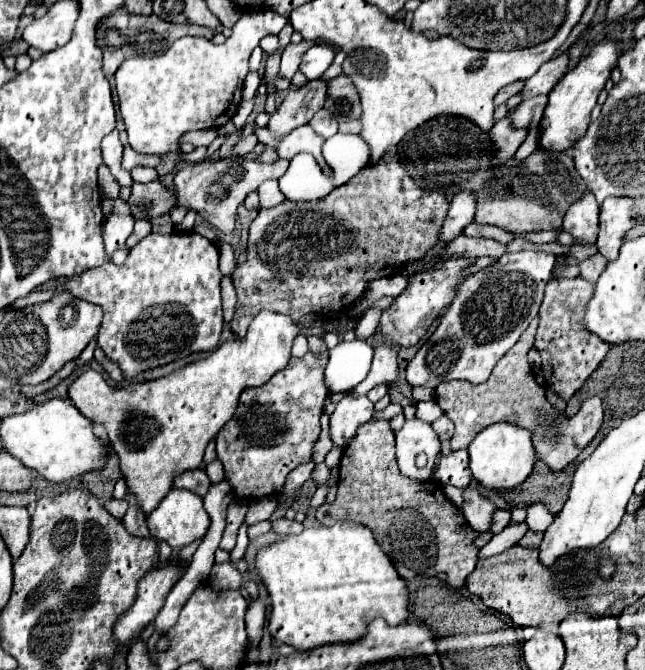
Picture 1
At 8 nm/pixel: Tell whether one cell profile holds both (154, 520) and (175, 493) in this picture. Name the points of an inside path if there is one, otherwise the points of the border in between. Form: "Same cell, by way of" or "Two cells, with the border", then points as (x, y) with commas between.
Same cell, by way of (168, 507)

